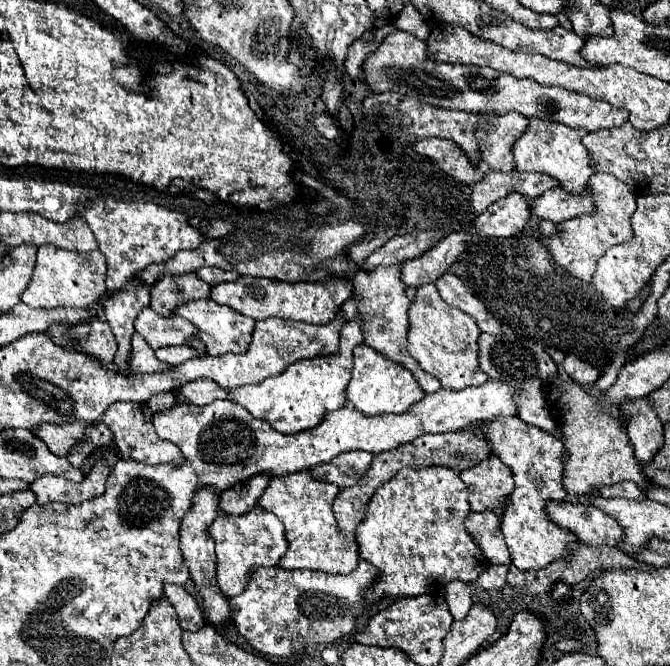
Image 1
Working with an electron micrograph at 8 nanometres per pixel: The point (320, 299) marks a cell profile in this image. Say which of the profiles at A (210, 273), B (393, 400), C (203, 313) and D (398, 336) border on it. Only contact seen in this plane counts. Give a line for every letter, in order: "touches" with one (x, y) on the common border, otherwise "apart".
A: touches (226, 281)
B: apart
C: touches (232, 308)
D: touches (348, 296)

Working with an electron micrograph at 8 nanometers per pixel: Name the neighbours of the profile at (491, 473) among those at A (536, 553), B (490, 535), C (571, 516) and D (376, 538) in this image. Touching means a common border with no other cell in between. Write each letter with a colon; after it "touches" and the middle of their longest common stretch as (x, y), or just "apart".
A: touches (509, 468)
B: touches (485, 509)
C: apart
D: touches (466, 491)

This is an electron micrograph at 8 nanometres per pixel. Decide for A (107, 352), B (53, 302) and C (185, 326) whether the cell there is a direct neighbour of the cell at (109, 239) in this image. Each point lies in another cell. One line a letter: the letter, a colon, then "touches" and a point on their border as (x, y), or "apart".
A: touches (112, 335)
B: touches (106, 270)
C: touches (137, 315)

